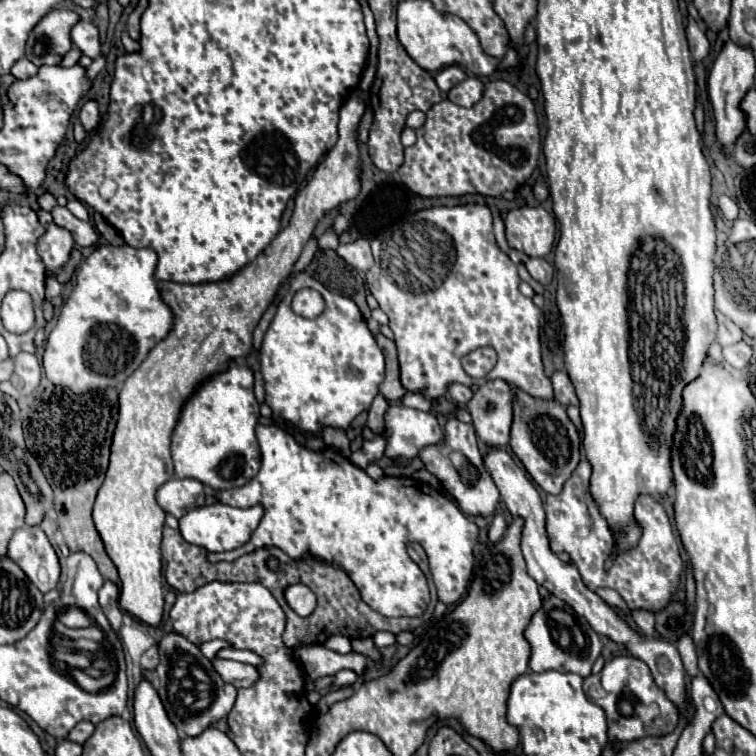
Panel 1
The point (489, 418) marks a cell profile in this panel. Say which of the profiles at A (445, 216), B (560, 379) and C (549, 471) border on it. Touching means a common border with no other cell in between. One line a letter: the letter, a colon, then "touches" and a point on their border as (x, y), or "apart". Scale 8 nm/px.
A: touches (495, 379)
B: apart
C: touches (512, 413)

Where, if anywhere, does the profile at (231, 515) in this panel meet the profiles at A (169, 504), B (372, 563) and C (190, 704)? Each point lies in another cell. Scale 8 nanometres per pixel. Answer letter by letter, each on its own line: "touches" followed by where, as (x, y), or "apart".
A: touches (192, 508)
B: touches (251, 533)
C: apart

